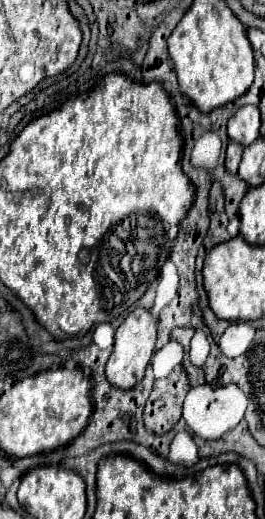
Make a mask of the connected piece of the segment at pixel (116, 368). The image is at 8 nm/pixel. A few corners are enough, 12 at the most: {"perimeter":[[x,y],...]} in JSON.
{"perimeter":[[131,311],[115,331],[105,367],[117,389],[133,389],[155,351],[157,319]]}

